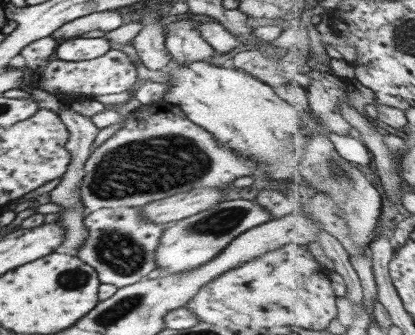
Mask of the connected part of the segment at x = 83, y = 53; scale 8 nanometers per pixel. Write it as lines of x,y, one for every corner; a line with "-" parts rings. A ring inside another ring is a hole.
104,36
99,38
73,37
58,42
52,58
77,62
97,58
109,49
109,41

